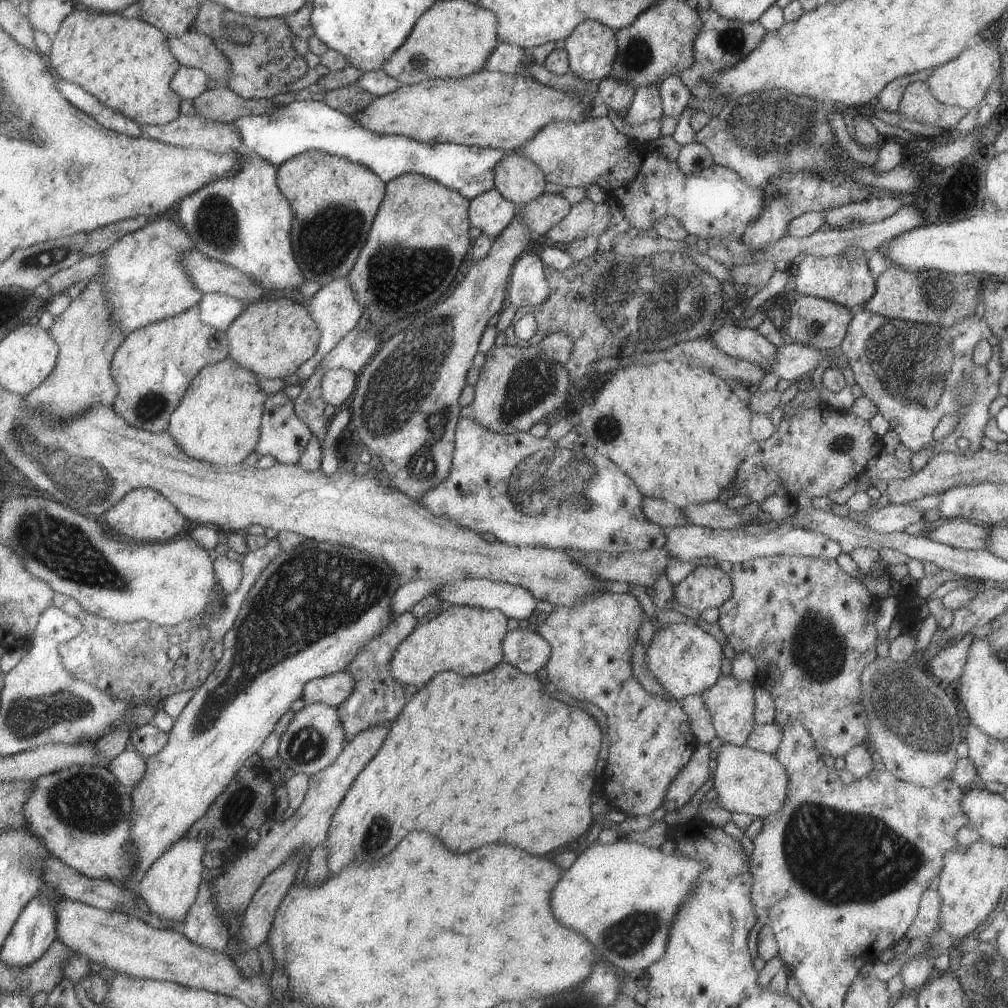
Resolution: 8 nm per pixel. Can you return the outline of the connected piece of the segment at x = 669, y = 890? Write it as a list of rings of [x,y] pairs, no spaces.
[[[620,835],[612,844],[594,842],[577,856],[577,860],[561,874],[559,882],[553,886],[551,914],[565,928],[583,934],[595,951],[612,966],[626,973],[644,970],[665,954],[665,944],[675,912],[691,894],[693,882],[705,868],[705,862],[677,854],[663,854],[659,848],[628,842],[625,835]]]

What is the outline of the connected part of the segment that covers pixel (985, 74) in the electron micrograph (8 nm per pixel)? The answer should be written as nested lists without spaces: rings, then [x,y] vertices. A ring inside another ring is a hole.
[[[987,33],[967,46],[959,56],[933,69],[924,81],[931,96],[942,104],[957,106],[967,111],[977,106],[984,99],[987,88],[991,85],[993,78],[997,76],[997,72],[1000,72],[1000,54],[997,52],[997,42],[996,38],[991,39]]]

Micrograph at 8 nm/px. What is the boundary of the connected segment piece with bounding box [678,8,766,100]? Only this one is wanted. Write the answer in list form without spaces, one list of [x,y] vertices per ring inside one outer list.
[[[711,8],[707,10],[705,16],[701,28],[695,34],[693,40],[694,62],[687,70],[683,70],[678,74],[683,85],[687,86],[689,90],[687,96],[692,96],[697,100],[712,97],[711,86],[705,82],[705,76],[709,76],[713,72],[721,72],[729,66],[735,66],[739,60],[743,60],[747,54],[751,53],[755,46],[759,46],[759,42],[763,40],[763,34],[766,32],[758,21],[743,24],[743,22],[737,22],[737,20],[725,20]]]

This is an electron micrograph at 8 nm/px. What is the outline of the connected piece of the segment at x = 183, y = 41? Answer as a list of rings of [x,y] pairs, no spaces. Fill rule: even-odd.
[[[190,30],[179,34],[179,37],[173,34],[166,39],[169,52],[180,66],[200,69],[208,78],[216,80],[217,86],[226,86],[225,80],[231,66],[227,58],[215,48],[211,38]]]

